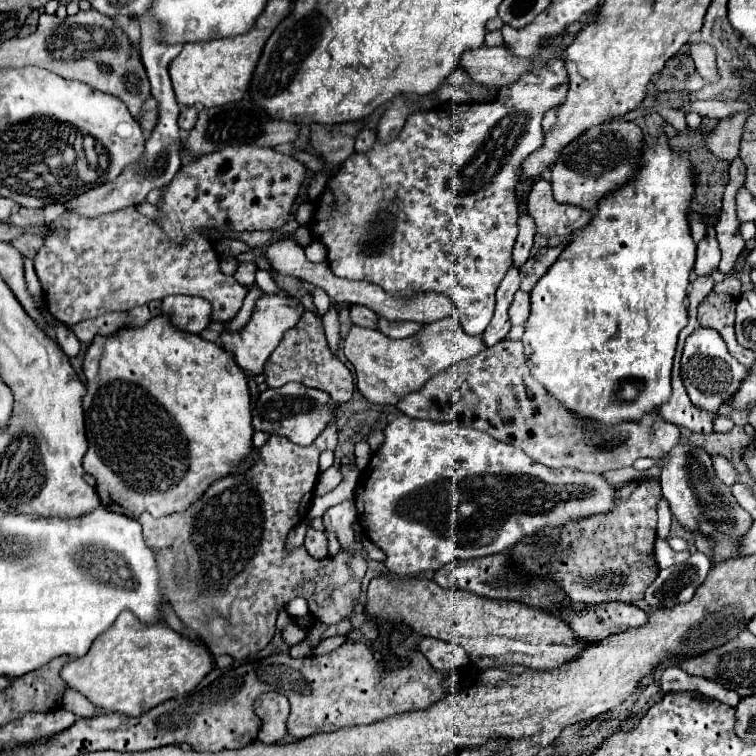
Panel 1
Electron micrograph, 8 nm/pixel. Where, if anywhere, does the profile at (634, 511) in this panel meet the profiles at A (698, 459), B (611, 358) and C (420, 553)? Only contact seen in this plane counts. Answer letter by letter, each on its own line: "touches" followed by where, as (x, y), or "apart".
A: touches (660, 487)
B: apart
C: touches (570, 523)

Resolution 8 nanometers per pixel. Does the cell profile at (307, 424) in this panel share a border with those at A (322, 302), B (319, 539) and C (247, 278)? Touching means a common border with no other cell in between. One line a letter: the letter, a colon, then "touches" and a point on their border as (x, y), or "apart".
A: apart
B: apart
C: apart

